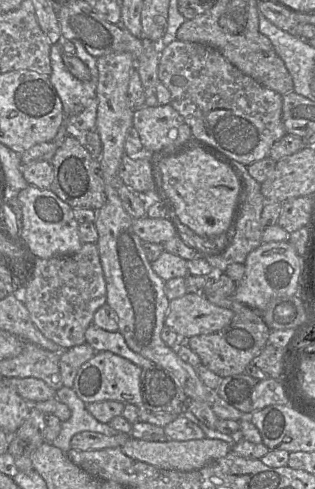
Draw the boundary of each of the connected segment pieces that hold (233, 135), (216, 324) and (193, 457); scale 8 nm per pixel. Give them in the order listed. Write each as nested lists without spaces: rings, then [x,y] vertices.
[[[175,40],[164,46],[160,53],[158,77],[170,91],[170,105],[189,125],[197,143],[210,145],[245,166],[268,157],[274,142],[286,134],[282,122],[283,96],[241,72],[209,45]]]
[[[186,293],[182,297],[169,301],[165,326],[173,329],[181,339],[189,339],[192,336],[221,330],[230,324],[233,316],[233,311],[209,302],[202,293]]]
[[[131,437],[121,450],[128,457],[160,469],[187,472],[226,456],[232,446],[225,441],[211,438],[153,442]]]

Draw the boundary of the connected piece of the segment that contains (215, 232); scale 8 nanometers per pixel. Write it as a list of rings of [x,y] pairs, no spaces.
[[[194,147],[178,156],[159,157],[157,166],[161,172],[163,190],[170,201],[171,218],[187,226],[206,242],[217,242],[228,237],[225,232],[237,211],[242,186],[239,174],[230,164],[216,159],[200,147]]]

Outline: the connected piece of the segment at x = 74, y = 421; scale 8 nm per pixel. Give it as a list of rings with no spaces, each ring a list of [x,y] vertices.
[[[63,386],[56,391],[56,398],[66,404],[71,417],[62,422],[61,431],[52,445],[67,453],[71,449],[71,439],[74,435],[90,431],[101,433],[106,436],[115,436],[119,432],[110,426],[110,423],[101,423],[93,417],[86,408],[86,405],[73,391],[73,389]]]

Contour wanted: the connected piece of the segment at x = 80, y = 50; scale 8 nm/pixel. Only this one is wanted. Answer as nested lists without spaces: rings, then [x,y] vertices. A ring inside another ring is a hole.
[[[71,41],[76,48],[76,56],[80,58],[91,73],[89,81],[81,81],[74,77],[63,63],[62,43],[52,44],[50,59],[52,72],[50,81],[61,99],[63,105],[63,121],[53,140],[60,147],[61,137],[67,136],[67,127],[70,119],[80,113],[88,104],[88,100],[96,97],[98,84],[97,58],[90,55],[79,41]]]

